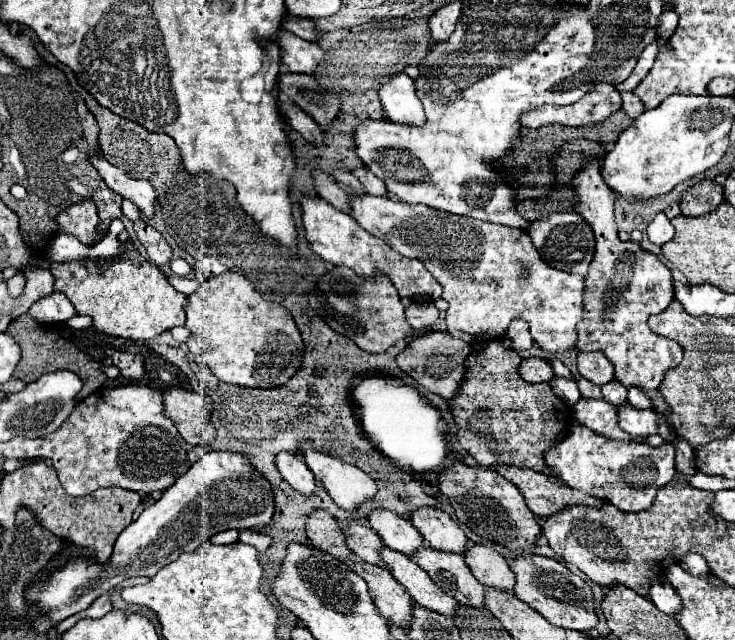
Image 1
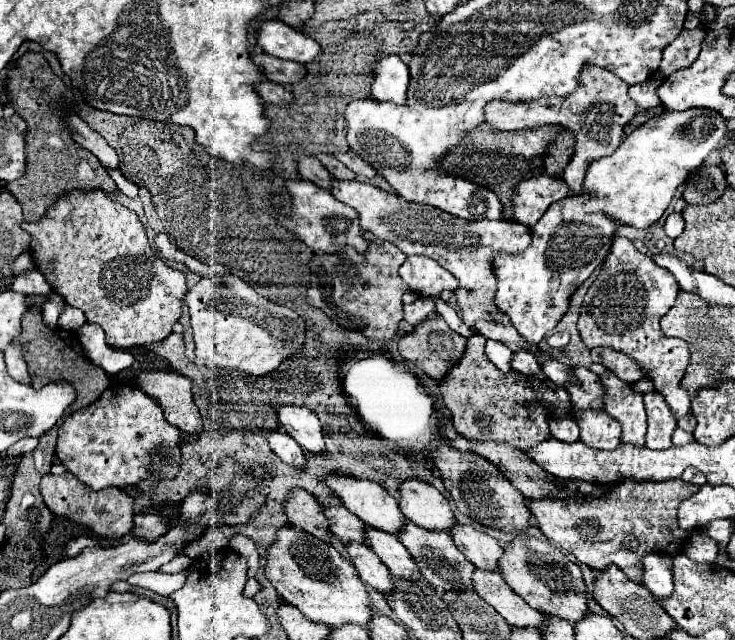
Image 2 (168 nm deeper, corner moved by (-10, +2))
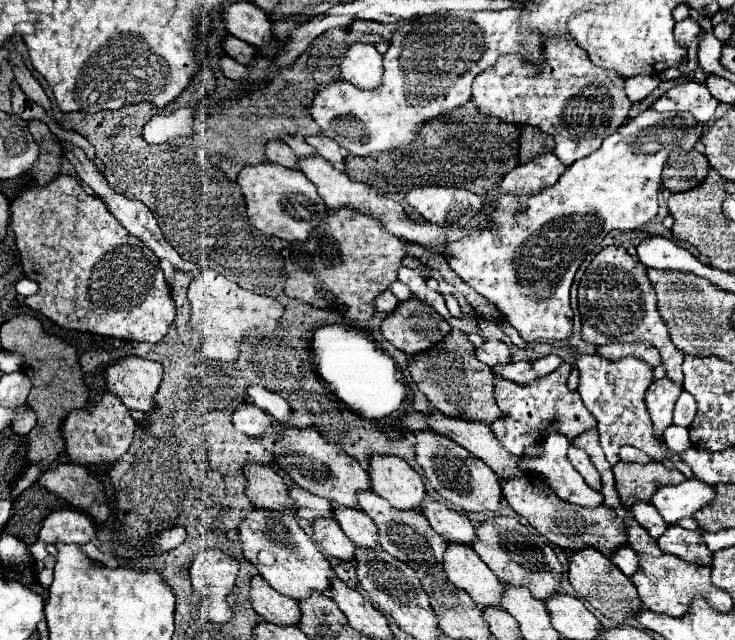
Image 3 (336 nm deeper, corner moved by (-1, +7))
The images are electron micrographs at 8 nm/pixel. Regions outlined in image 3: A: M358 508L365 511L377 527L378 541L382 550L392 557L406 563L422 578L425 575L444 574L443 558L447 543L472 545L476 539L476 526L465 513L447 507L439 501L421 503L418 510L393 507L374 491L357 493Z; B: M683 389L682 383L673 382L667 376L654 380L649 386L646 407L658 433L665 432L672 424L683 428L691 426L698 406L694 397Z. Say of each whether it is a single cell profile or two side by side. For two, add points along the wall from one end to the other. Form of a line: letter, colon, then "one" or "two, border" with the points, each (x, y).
A: two, border (418, 509), (430, 526), (446, 543)
B: two, border (683, 391), (674, 402), (672, 423)

